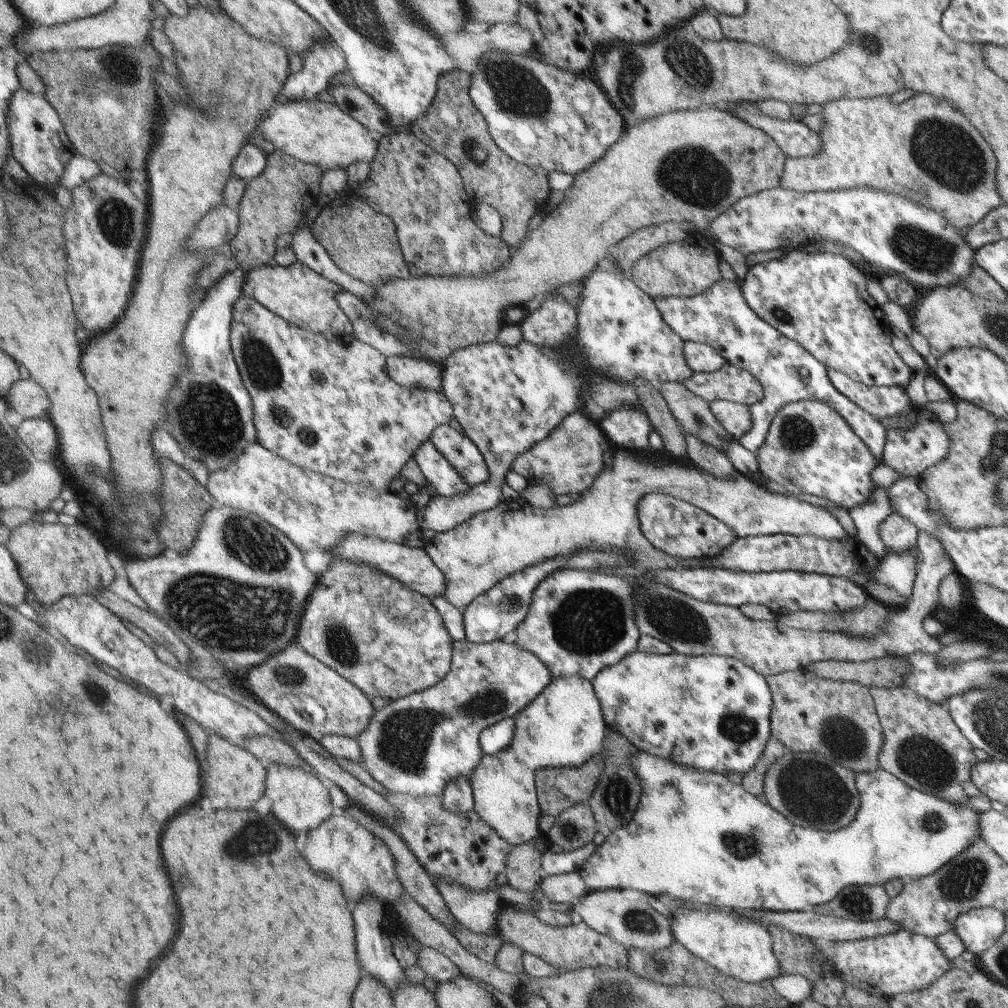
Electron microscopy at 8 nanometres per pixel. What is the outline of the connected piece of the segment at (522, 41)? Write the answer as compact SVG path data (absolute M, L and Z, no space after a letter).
M517 23L491 25L488 38L494 44L495 50L504 50L511 54L520 54L520 56L532 52L532 46L534 46L530 31L521 28Z

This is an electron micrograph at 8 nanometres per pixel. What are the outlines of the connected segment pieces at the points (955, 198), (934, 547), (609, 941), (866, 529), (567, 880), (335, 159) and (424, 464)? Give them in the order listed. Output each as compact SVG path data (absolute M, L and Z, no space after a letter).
M916 94L905 102L894 103L892 96L874 96L874 98L846 98L841 100L828 100L822 104L822 112L820 113L824 126L818 133L822 140L822 151L817 156L806 156L805 158L788 158L785 164L785 172L782 176L780 187L795 192L827 192L840 188L878 188L878 190L886 190L892 194L902 194L908 196L910 200L916 200L918 204L925 205L928 209L934 209L946 220L950 220L950 224L954 224L956 228L968 230L977 223L981 223L990 212L999 208L1005 198L1001 196L997 181L997 156L990 148L990 144L982 136L980 130L974 124L970 124L969 117L962 114L956 104L952 100L946 98L938 98L936 94Z
M919 531L918 534L918 564L916 564L916 579L912 589L910 602L904 609L898 609L886 620L884 630L876 636L848 636L840 632L813 632L801 629L792 629L780 619L752 622L748 620L738 607L714 604L714 602L702 602L694 600L677 589L670 588L666 584L644 584L638 588L637 624L642 635L666 642L672 646L674 653L688 656L725 655L744 662L766 678L770 675L778 675L784 672L805 669L812 662L818 661L853 661L863 662L872 659L892 656L906 656L914 652L939 652L942 645L925 630L924 620L932 615L938 608L940 582L951 573L955 573L955 567L948 556L946 549L932 534Z
M510 904L498 916L497 932L503 942L542 958L544 962L554 966L558 974L562 966L580 968L580 966L594 964L595 967L620 969L629 964L627 949L624 945L614 941L612 937L595 932L586 922L577 921L577 919L571 926L556 928L554 925L544 924L542 920L538 920L533 911L514 910Z
M881 485L878 486L878 490L874 492L874 500L870 500L870 504L862 504L860 508L852 508L848 512L857 529L856 538L865 545L878 562L882 561L886 550L878 530L880 530L880 522L886 516L893 514L886 489Z
M577 871L558 874L558 876L544 875L539 883L540 892L544 894L545 901L564 903L569 907L574 906L591 891Z
M282 99L266 114L260 122L259 136L272 142L277 149L285 154L297 157L308 164L320 164L326 171L334 168L348 168L358 162L375 160L380 150L378 140L374 140L369 130L354 120L349 113L337 103L329 104L316 100Z
M431 439L418 448L416 462L435 495L456 496L460 492L466 492L470 500L473 487L466 482L461 470L452 461L442 456L442 452L438 452Z

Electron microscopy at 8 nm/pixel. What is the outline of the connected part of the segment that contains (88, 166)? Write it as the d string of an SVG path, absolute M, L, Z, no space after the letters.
M75 153L70 158L70 164L68 164L68 168L66 168L60 184L58 186L52 186L49 189L56 196L56 188L63 187L69 190L78 188L78 186L82 186L86 182L96 180L100 174L102 174L102 168L100 168L100 164L94 158L88 158L84 154Z

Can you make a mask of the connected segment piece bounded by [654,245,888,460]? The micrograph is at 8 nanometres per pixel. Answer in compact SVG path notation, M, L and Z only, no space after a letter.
M717 245L717 251L721 260L730 263L738 280L722 279L710 286L709 291L692 298L668 296L654 300L665 321L682 341L710 344L716 352L724 356L727 364L748 370L754 374L756 380L760 380L764 390L763 398L758 403L750 405L750 409L753 410L753 427L738 440L740 444L750 453L758 454L758 451L765 446L773 420L777 418L782 408L800 400L826 400L826 404L834 406L849 421L854 432L869 445L874 456L878 456L878 460L881 460L888 434L881 420L854 404L844 393L838 392L836 386L829 380L828 368L808 349L786 337L784 333L778 332L753 312L753 309L746 304L741 290L744 276L749 273L746 257L730 246Z

